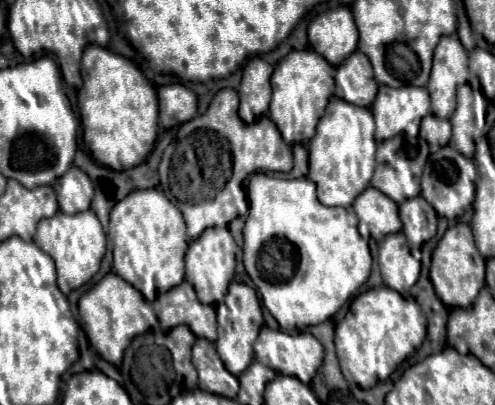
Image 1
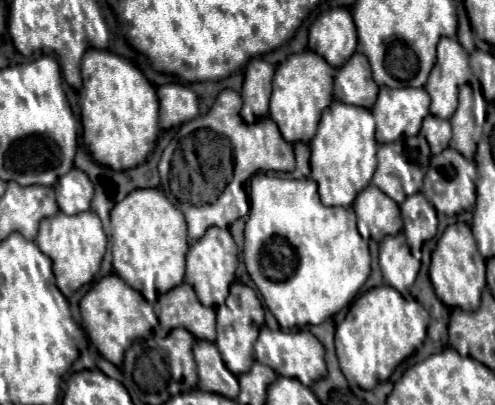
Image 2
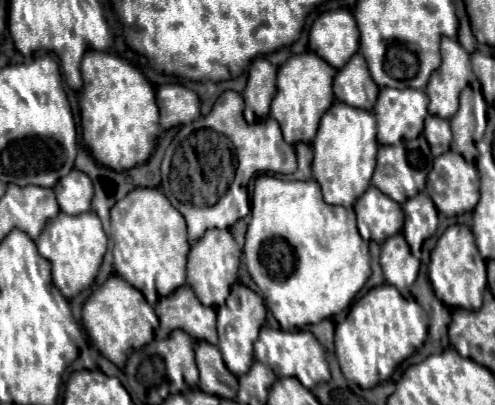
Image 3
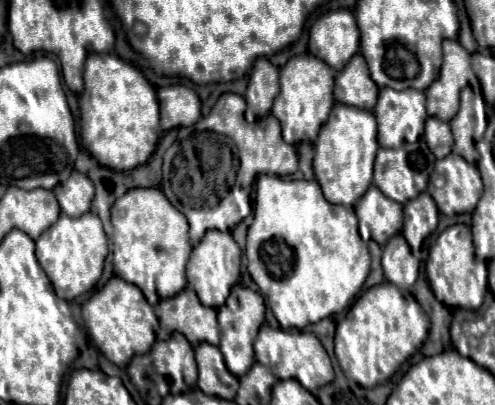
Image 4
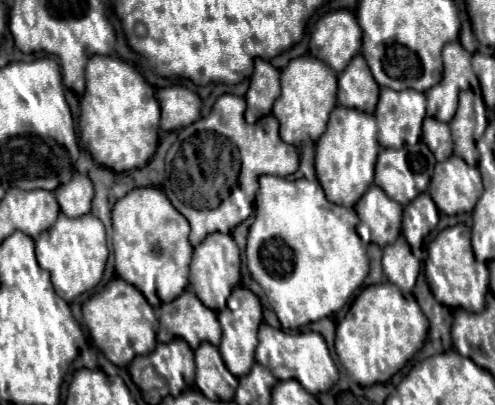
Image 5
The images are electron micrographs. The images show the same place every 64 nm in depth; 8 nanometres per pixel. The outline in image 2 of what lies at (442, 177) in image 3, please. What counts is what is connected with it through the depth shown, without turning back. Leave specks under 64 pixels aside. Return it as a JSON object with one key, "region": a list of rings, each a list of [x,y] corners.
{"region":[[[446,148],[444,152],[440,152],[440,156],[434,156],[430,160],[430,168],[426,172],[424,178],[424,188],[422,194],[428,196],[428,200],[432,200],[432,206],[446,216],[456,216],[464,210],[474,208],[476,202],[476,180],[477,168],[472,160],[466,160],[460,152]]]}

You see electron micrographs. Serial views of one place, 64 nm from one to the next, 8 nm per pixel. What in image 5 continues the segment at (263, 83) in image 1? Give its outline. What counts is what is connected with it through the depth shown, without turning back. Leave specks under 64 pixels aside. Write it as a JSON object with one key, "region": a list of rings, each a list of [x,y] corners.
{"region":[[[256,58],[254,74],[250,78],[250,88],[245,94],[247,108],[245,120],[253,124],[270,114],[272,104],[280,96],[280,72],[266,60]]]}

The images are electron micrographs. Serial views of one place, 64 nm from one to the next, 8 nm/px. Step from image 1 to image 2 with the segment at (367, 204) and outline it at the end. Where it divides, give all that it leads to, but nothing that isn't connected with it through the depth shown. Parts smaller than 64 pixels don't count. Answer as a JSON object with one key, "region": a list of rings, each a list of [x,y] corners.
{"region":[[[372,184],[356,196],[354,212],[358,231],[365,240],[380,242],[382,238],[402,230],[398,204]]]}

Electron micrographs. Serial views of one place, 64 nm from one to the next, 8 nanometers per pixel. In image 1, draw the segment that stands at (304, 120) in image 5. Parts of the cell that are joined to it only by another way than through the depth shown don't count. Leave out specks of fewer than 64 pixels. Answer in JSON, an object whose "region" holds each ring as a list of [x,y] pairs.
{"region":[[[292,50],[284,60],[280,60],[272,74],[272,102],[270,118],[278,126],[282,138],[288,144],[308,144],[316,134],[316,124],[330,102],[334,88],[334,72],[318,52],[312,50]]]}

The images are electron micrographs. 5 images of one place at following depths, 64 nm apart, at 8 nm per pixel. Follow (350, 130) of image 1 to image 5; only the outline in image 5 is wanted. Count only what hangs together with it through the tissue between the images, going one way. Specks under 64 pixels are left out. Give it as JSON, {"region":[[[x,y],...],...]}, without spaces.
{"region":[[[336,106],[330,112],[328,130],[316,142],[316,176],[330,202],[350,208],[374,182],[374,164],[380,150],[376,132],[376,118],[372,114],[344,106]]]}

